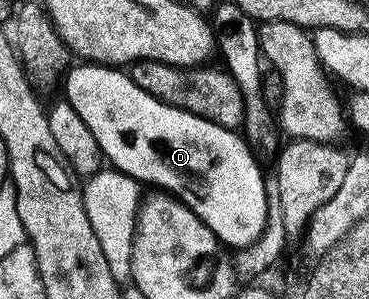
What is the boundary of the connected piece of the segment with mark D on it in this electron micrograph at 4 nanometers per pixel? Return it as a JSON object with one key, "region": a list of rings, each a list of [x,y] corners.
{"region":[[[80,63],[69,68],[63,78],[63,96],[70,107],[82,115],[82,121],[90,131],[94,131],[94,139],[98,139],[103,160],[113,170],[124,173],[145,186],[157,185],[163,191],[182,202],[225,246],[235,251],[245,251],[258,243],[267,229],[268,185],[264,182],[261,162],[252,153],[245,138],[239,132],[218,127],[218,123],[210,123],[198,115],[190,115],[181,109],[170,107],[154,95],[142,91],[138,83],[123,68]]]}

